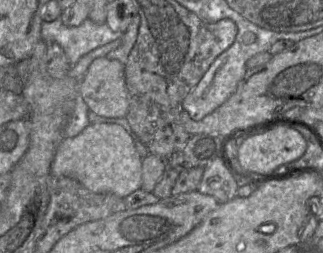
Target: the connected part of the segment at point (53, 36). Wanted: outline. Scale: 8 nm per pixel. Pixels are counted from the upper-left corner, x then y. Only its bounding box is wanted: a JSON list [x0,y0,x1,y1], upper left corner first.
[41,18,123,66]

